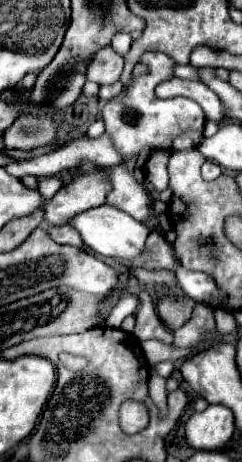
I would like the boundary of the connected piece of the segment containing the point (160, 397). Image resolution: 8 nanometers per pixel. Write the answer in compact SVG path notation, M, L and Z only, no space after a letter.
M152 374L148 386L150 386L150 398L152 398L158 406L164 406L164 404L166 404L166 394L168 394L168 392L166 392L166 380L160 378L160 376L156 376L156 374Z

